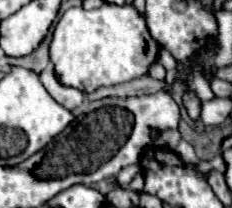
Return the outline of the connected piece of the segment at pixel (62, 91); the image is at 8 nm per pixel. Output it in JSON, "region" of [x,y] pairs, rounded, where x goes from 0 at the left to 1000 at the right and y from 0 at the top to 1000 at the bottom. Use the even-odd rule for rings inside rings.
{"region":[[[203,313],[203,332],[168,361],[177,370],[177,399],[194,409],[194,428],[211,438],[211,457],[263,495],[272,514],[289,524],[332,524],[349,495],[358,495],[358,447],[341,428],[306,428],[289,409],[272,409],[254,389],[254,370],[237,370],[237,341],[220,332],[220,313]]]}

